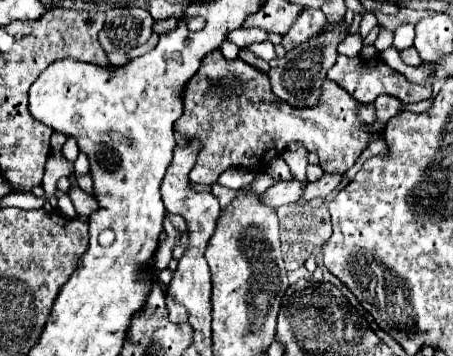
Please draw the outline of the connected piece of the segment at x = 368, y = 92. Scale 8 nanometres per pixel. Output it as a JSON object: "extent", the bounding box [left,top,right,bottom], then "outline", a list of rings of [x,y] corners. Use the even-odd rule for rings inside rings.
{"extent":[329,56,432,104],"outline":[[[339,56],[335,66],[329,70],[329,80],[337,82],[337,86],[341,86],[343,90],[347,90],[357,102],[375,102],[377,96],[381,94],[389,94],[399,98],[403,104],[417,103],[427,100],[431,97],[432,86],[429,84],[420,85],[409,82],[403,74],[395,72],[393,68],[389,68],[381,58],[373,58],[373,60],[363,60],[363,58],[347,58],[347,56]]]}

